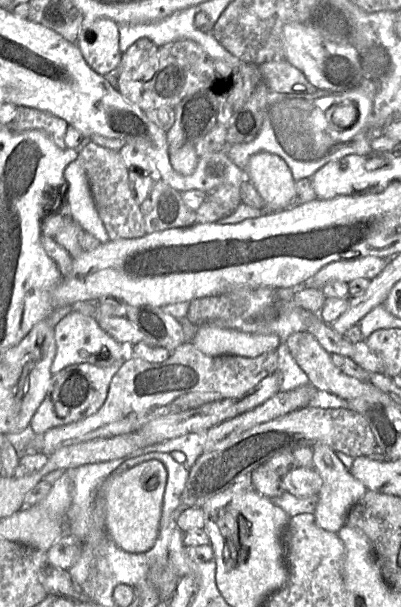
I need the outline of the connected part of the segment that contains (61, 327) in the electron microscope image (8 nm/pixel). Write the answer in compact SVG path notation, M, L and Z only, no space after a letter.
M71 311L65 315L55 325L54 334L56 354L51 365L53 375L70 365L87 363L97 367L108 367L122 357L125 357L125 361L129 359L125 345L107 334L94 318L81 312Z

